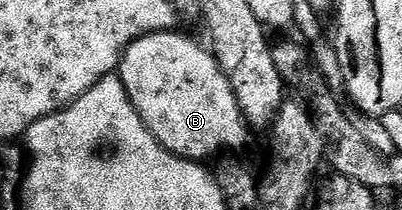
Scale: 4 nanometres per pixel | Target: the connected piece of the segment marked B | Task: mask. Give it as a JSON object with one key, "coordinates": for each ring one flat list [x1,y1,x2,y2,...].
{"coordinates":[[173,30,141,35,122,54,122,62,118,64,116,74,122,80,131,105,144,121,146,128,154,134,159,145,168,148,173,155,182,159,206,161,209,155,238,153,249,141,252,131,242,116,232,85,226,80,222,66,207,48,205,51,196,40,178,34,177,30]]}

